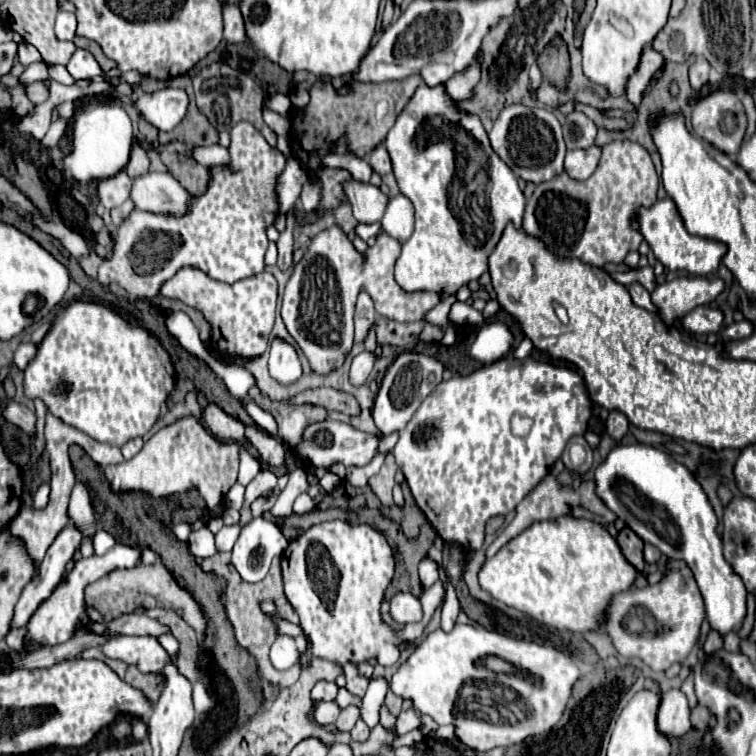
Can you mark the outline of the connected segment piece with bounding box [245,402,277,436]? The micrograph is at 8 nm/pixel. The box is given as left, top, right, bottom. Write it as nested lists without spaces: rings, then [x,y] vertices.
[[[249,402],[247,406],[245,406],[245,410],[247,410],[247,414],[257,422],[257,426],[259,428],[263,428],[267,434],[271,434],[271,436],[277,436],[277,422],[275,422],[275,418],[271,416],[271,414],[267,414],[267,412],[263,412],[257,404],[253,404],[253,402]]]

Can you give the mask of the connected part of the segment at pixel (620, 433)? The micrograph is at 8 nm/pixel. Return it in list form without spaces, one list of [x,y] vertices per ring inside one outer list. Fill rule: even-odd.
[[[609,412],[609,418],[605,422],[605,428],[607,428],[607,434],[613,438],[613,440],[621,440],[625,434],[627,434],[627,428],[629,428],[629,420],[625,414],[621,412]]]

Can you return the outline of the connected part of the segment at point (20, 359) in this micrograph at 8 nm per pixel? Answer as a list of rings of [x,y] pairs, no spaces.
[[[21,342],[19,348],[15,350],[15,356],[13,356],[13,362],[17,364],[19,372],[25,370],[27,362],[31,362],[33,356],[35,356],[35,344],[33,342]]]

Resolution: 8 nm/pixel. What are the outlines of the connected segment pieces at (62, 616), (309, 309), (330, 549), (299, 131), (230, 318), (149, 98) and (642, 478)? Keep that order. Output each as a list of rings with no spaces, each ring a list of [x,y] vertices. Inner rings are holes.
[[[115,544],[107,554],[103,556],[91,556],[91,558],[81,558],[75,568],[65,576],[65,582],[61,586],[55,588],[55,592],[43,602],[43,606],[39,606],[39,610],[31,616],[31,622],[27,624],[27,640],[33,644],[33,648],[39,646],[55,646],[67,642],[69,638],[73,638],[75,630],[77,630],[77,618],[85,614],[85,598],[83,598],[83,590],[89,582],[95,582],[103,576],[107,576],[113,570],[119,568],[133,568],[139,564],[139,556],[141,550],[133,548],[133,546],[125,546],[125,544]]]
[[[331,226],[311,238],[303,258],[295,264],[293,274],[285,286],[281,302],[281,318],[287,332],[309,360],[315,374],[329,374],[343,366],[353,346],[353,314],[355,300],[361,290],[369,292],[375,302],[377,314],[383,314],[397,322],[413,322],[423,318],[431,308],[439,304],[439,296],[431,292],[407,294],[399,290],[393,276],[393,266],[399,256],[401,242],[379,234],[373,248],[365,250],[365,256],[355,250],[353,242],[339,226]]]
[[[343,520],[315,524],[287,546],[281,566],[285,596],[299,614],[303,630],[309,632],[311,654],[339,662],[347,678],[347,690],[359,697],[365,694],[367,678],[357,674],[357,664],[369,658],[375,658],[379,664],[395,664],[401,654],[399,642],[422,639],[429,618],[445,600],[445,586],[437,580],[421,594],[425,612],[421,622],[406,625],[401,632],[385,626],[379,606],[393,578],[393,552],[385,536],[367,524],[349,526]]]
[[[411,76],[399,82],[381,82],[381,84],[361,84],[353,82],[351,92],[345,96],[335,96],[333,86],[325,84],[321,86],[319,82],[311,88],[311,102],[305,108],[295,108],[291,110],[291,148],[301,164],[307,160],[307,168],[311,176],[319,178],[321,182],[321,208],[323,210],[333,210],[339,204],[347,202],[345,192],[343,192],[343,182],[351,180],[349,170],[345,168],[325,168],[321,166],[321,160],[331,152],[331,146],[341,138],[347,136],[347,148],[351,154],[365,158],[371,154],[375,146],[379,146],[387,134],[387,130],[395,124],[395,118],[399,110],[407,104],[407,98],[415,92],[415,86],[419,86],[423,78]],[[317,108],[323,108],[321,112]]]
[[[183,268],[179,274],[175,274],[175,278],[163,284],[161,294],[167,298],[177,298],[183,304],[203,312],[211,326],[211,342],[223,356],[257,358],[267,350],[277,308],[277,280],[267,270],[227,286],[207,278],[207,274],[201,270]]]
[[[163,88],[151,94],[139,94],[133,108],[157,130],[173,130],[187,112],[187,94],[179,88]]]
[[[615,446],[595,472],[597,494],[643,542],[657,546],[667,558],[685,560],[693,570],[705,600],[705,614],[721,636],[737,632],[747,612],[747,590],[723,558],[723,544],[715,532],[717,516],[693,474],[665,452],[645,446]]]

